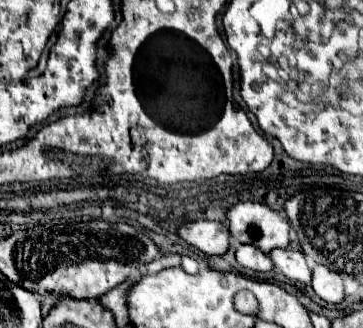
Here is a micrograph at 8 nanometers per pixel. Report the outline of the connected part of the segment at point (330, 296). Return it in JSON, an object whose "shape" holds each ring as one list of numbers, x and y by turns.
{"shape":[[317,265,313,269,313,283,311,285,313,285,315,293,331,305,337,305,345,299,345,289,343,289,341,275,327,269,325,265]]}

